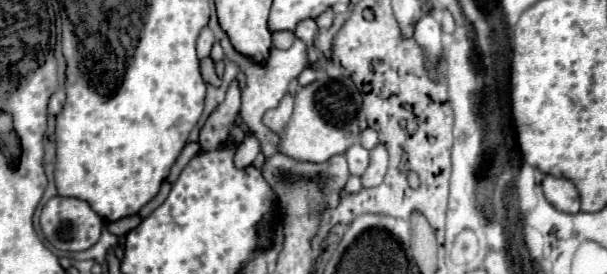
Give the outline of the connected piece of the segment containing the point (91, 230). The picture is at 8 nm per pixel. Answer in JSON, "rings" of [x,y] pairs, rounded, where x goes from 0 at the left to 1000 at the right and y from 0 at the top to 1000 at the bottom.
{"rings":[[[92,712],[72,748],[72,763],[66,777],[66,828],[69,828],[72,865],[79,872],[82,894],[89,894],[92,909],[102,909],[102,916],[138,916],[138,909],[152,901],[165,872],[168,821],[171,821],[168,792],[158,785],[142,734],[132,734],[122,719]]]}

